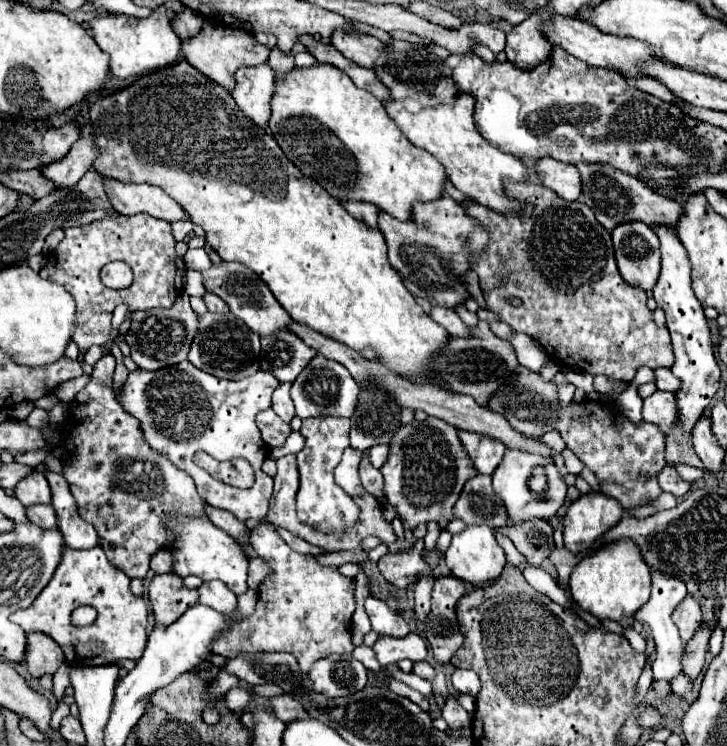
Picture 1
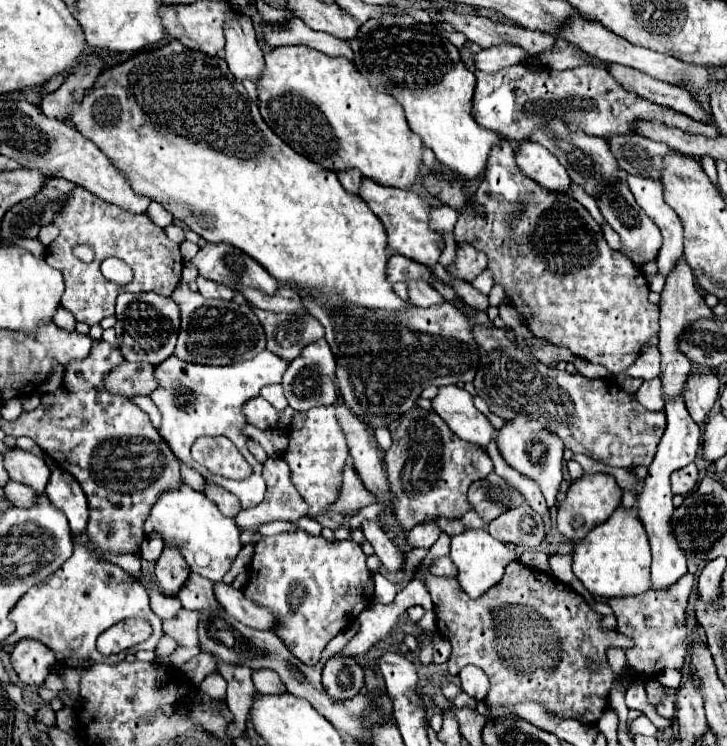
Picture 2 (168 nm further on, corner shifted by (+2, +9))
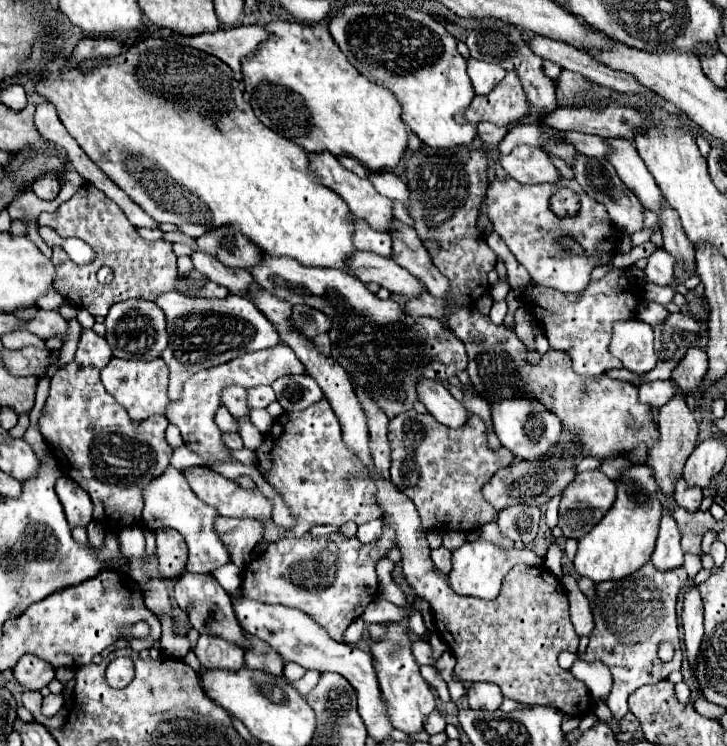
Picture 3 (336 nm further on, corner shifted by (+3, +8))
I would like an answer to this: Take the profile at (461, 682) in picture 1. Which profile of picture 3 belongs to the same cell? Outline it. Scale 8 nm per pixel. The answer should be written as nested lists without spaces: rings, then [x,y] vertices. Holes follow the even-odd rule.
[[[474,683],[468,689],[468,703],[470,703],[470,709],[498,711],[502,705],[500,687],[492,685],[492,683]]]

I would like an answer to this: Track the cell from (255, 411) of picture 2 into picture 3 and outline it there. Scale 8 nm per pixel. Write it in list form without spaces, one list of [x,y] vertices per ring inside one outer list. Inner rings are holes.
[[[226,387],[224,391],[220,391],[220,401],[222,401],[222,405],[226,405],[226,409],[232,415],[248,419],[250,407],[246,403],[246,389],[244,387]]]

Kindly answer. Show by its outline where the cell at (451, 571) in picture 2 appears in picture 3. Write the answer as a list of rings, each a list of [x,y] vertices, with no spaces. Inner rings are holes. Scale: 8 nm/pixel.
[[[440,547],[440,549],[432,551],[432,561],[434,561],[434,565],[436,565],[442,573],[446,573],[446,575],[450,573],[450,567],[452,567],[450,557],[452,557],[452,553],[450,553],[446,547]]]

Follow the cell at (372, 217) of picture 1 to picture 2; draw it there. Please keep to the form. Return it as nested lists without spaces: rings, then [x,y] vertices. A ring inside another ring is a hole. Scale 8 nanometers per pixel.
[[[345,170],[339,176],[339,182],[343,184],[343,188],[349,192],[349,194],[359,194],[359,188],[361,188],[361,172],[359,170]]]

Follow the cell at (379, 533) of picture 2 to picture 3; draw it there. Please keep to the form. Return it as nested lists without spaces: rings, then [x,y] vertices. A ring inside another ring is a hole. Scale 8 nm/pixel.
[[[374,519],[374,521],[368,521],[368,523],[364,523],[364,525],[360,525],[358,527],[358,539],[362,541],[362,543],[374,543],[378,537],[380,537],[380,533],[382,533],[382,519]]]

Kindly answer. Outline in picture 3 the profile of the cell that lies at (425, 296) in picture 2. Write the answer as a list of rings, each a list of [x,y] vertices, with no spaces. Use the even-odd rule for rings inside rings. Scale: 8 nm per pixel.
[[[356,251],[356,255],[352,255],[352,271],[356,271],[354,277],[362,283],[378,283],[380,287],[400,293],[408,299],[418,297],[424,291],[420,279],[398,267],[392,259],[372,251]]]

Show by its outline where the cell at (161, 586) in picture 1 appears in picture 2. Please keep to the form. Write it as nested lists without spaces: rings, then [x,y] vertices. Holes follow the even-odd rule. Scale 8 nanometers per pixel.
[[[165,544],[163,554],[155,562],[157,588],[165,596],[175,596],[181,590],[181,586],[187,582],[189,574],[191,574],[191,570],[189,570],[185,558],[181,556],[181,552],[173,544],[169,544],[169,546]]]

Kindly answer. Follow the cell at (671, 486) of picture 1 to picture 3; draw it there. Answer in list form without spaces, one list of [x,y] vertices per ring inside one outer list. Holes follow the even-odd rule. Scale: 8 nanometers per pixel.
[[[680,479],[676,483],[676,503],[680,507],[684,507],[686,511],[698,511],[700,509],[700,503],[702,503],[702,489],[698,487],[688,487],[684,479]]]

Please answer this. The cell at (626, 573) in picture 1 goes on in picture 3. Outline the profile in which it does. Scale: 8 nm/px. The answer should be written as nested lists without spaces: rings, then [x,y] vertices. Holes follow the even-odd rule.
[[[636,463],[624,469],[616,481],[616,487],[618,497],[610,507],[608,515],[604,515],[604,519],[596,523],[596,527],[578,541],[574,567],[578,575],[590,577],[594,583],[628,577],[650,561],[660,527],[660,515],[664,511],[656,497],[658,485],[654,473],[648,465]]]

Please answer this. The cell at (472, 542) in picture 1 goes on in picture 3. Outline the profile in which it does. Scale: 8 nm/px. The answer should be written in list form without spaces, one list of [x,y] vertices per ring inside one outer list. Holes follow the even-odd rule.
[[[474,541],[474,543],[464,543],[460,549],[452,553],[452,571],[448,573],[448,585],[454,589],[454,593],[464,595],[464,597],[478,597],[478,599],[496,599],[500,595],[500,585],[506,575],[514,565],[524,563],[530,567],[542,565],[544,559],[538,557],[530,549],[510,549],[502,551],[496,545],[488,541]]]

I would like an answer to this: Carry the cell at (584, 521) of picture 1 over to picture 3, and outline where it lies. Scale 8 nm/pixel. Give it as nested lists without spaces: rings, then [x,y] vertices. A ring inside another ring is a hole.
[[[602,471],[576,473],[574,481],[562,491],[562,501],[560,501],[558,527],[562,529],[564,537],[570,537],[570,539],[584,537],[606,515],[606,511],[612,507],[614,499],[616,499],[616,485]]]

